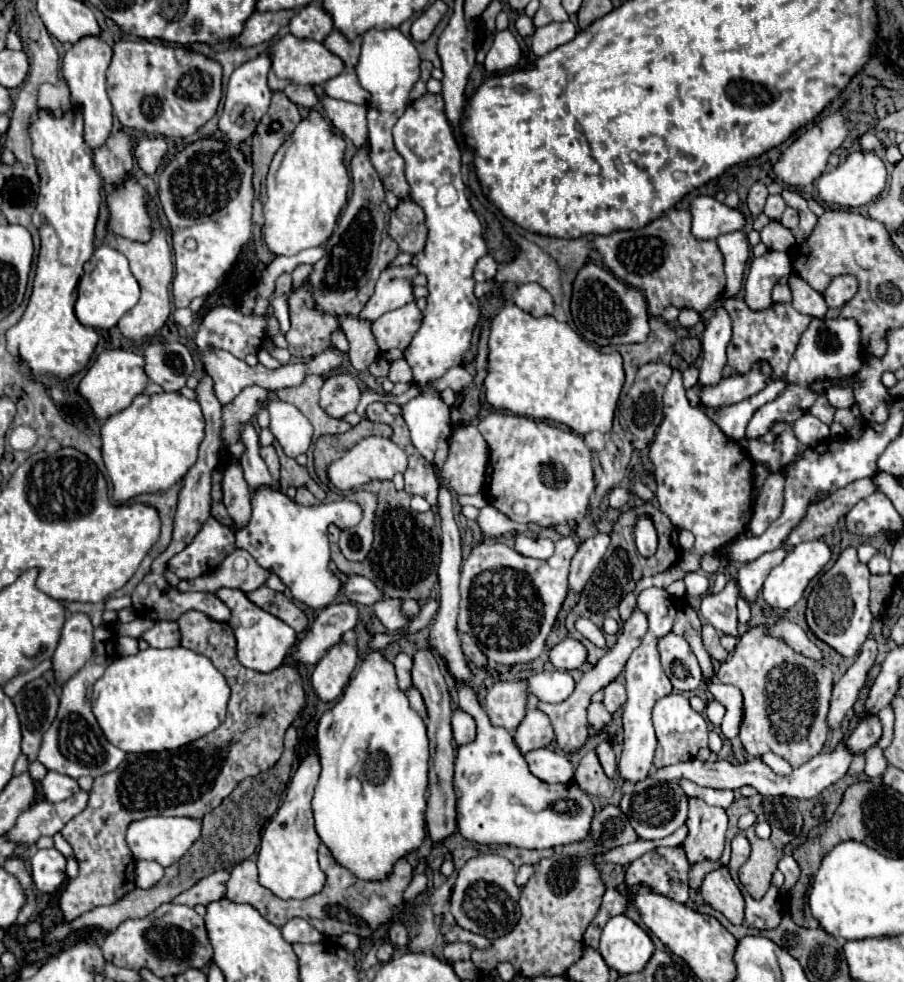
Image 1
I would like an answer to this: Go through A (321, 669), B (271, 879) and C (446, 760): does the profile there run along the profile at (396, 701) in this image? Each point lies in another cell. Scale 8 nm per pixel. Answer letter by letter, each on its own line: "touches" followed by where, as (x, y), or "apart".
A: touches (343, 689)
B: touches (312, 798)
C: touches (427, 777)

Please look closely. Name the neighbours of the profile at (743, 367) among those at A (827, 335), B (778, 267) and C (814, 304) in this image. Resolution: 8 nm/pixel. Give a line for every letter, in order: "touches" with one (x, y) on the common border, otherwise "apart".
A: touches (796, 346)
B: touches (756, 310)
C: touches (799, 311)

